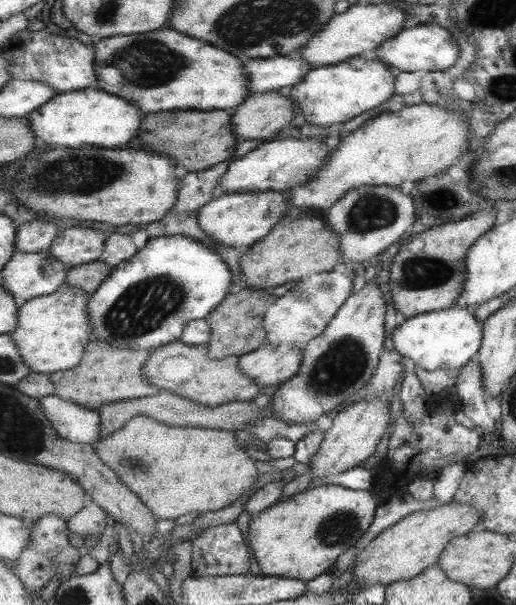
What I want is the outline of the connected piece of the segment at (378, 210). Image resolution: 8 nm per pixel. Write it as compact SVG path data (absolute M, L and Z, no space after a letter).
M360 186L351 188L345 192L337 201L334 201L323 212L322 219L326 221L331 232L339 237L339 254L343 256L344 262L364 262L373 256L379 255L400 238L400 234L414 222L414 208L412 200L404 196L397 186Z

